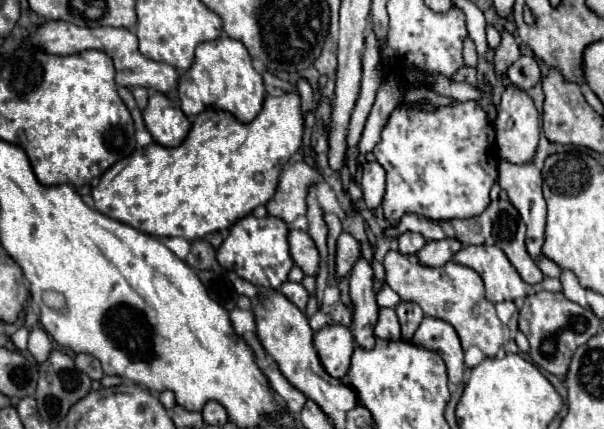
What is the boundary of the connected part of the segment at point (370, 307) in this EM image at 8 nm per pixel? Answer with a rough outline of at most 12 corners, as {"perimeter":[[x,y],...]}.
{"perimeter":[[360,256],[350,272],[356,344],[372,348],[378,304],[372,266]]}

